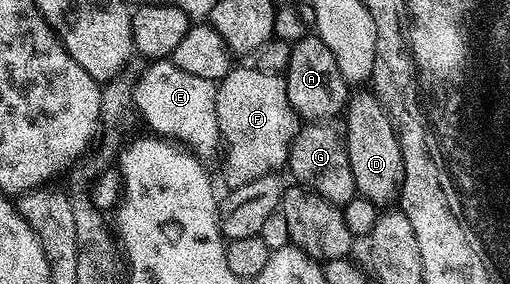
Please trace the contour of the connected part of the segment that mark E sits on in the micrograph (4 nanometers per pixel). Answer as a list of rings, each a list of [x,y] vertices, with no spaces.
[[[153,61],[149,68],[132,84],[133,106],[136,114],[145,118],[152,134],[172,141],[185,151],[192,153],[198,160],[218,158],[221,130],[215,113],[214,80],[194,77],[183,73],[171,61]]]

